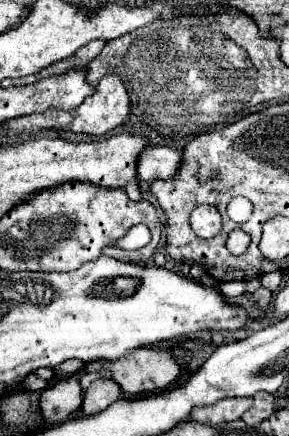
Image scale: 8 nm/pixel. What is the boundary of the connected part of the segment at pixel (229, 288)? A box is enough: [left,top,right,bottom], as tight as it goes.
[219,280,246,298]

